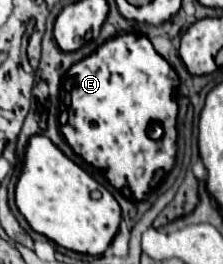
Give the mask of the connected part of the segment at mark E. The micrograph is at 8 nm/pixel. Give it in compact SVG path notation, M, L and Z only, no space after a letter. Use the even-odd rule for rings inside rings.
M121 34L121 36L115 36L111 40L107 40L97 52L93 52L91 56L83 58L81 62L73 64L69 70L67 70L67 76L61 84L61 96L59 96L59 128L61 128L61 134L65 136L67 144L73 148L73 152L77 156L81 156L85 162L89 162L91 166L99 168L103 172L103 176L109 180L109 184L117 190L123 190L123 188L129 188L133 198L137 202L145 200L155 188L161 186L161 182L167 178L173 162L175 162L177 152L177 102L173 98L173 90L177 88L179 84L179 78L177 78L177 72L169 66L169 62L165 58L161 58L153 44L141 36L141 34Z

